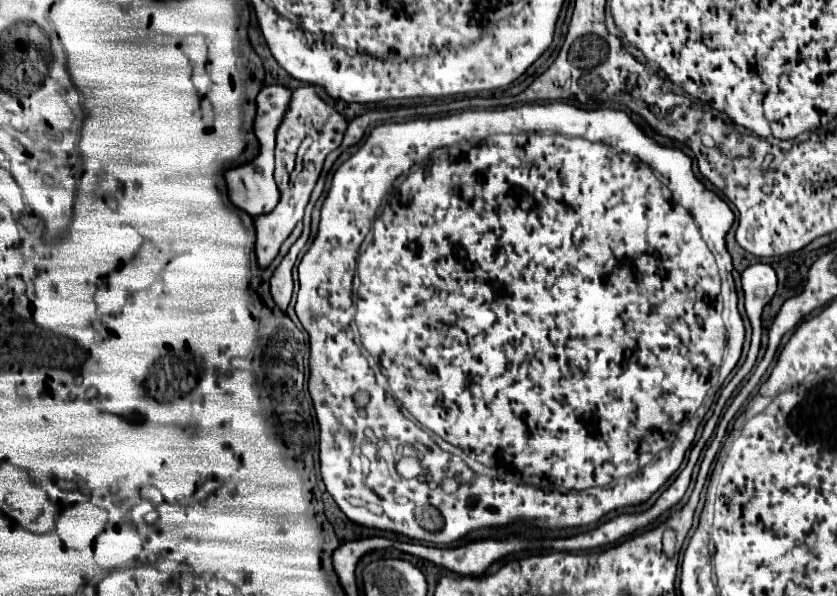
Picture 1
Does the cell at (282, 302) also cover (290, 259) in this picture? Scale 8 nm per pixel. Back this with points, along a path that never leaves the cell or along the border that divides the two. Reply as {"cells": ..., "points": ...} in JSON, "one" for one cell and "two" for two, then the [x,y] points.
{"cells":"one","points":[[286,283]]}

